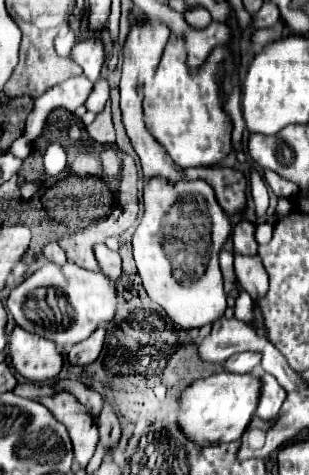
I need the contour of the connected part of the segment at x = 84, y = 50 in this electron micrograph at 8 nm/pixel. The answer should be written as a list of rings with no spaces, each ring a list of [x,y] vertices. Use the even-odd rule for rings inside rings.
[[[86,38],[84,42],[78,42],[74,46],[70,58],[82,66],[84,76],[88,80],[96,82],[100,76],[100,68],[104,64],[104,44],[100,38]]]

